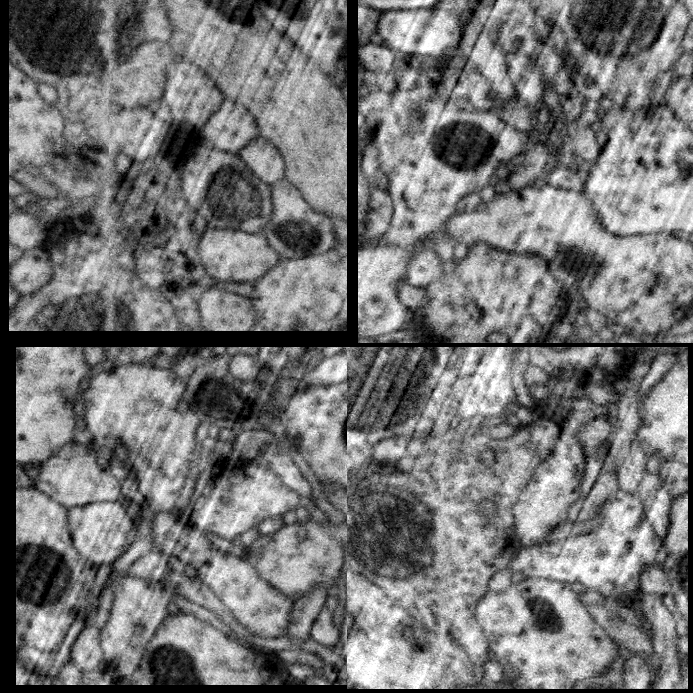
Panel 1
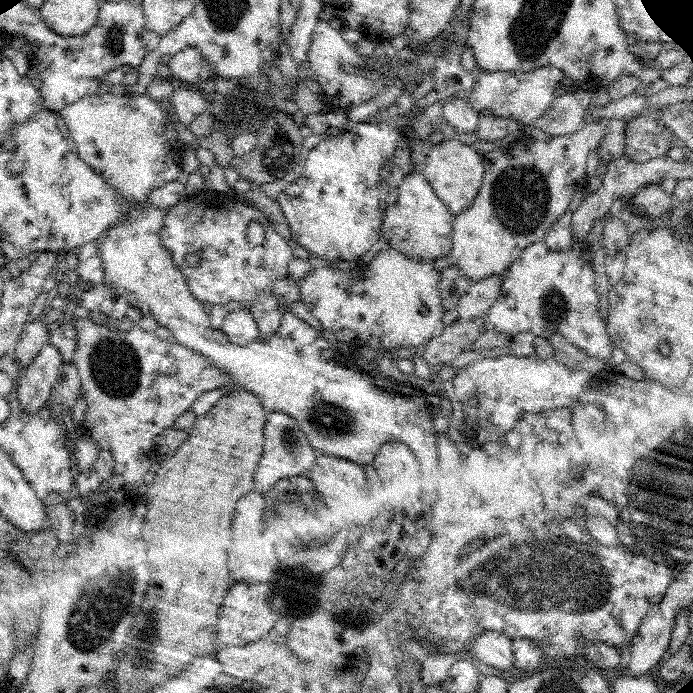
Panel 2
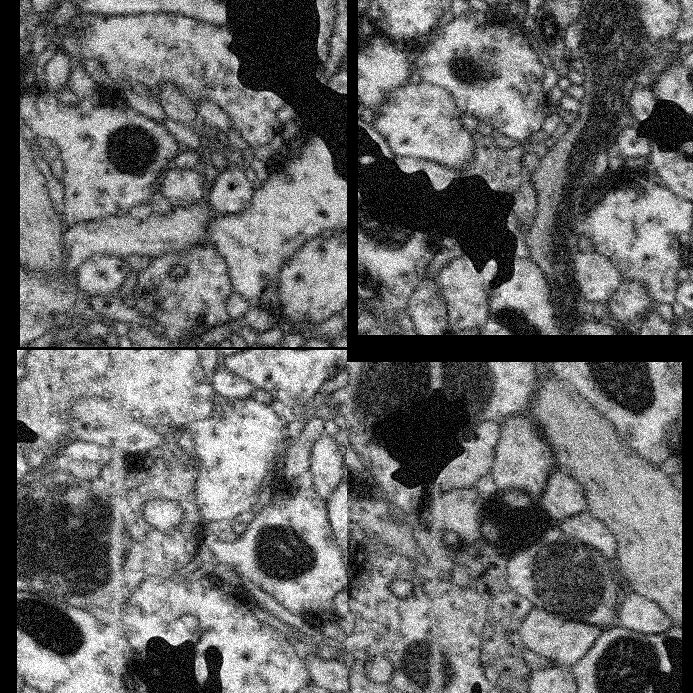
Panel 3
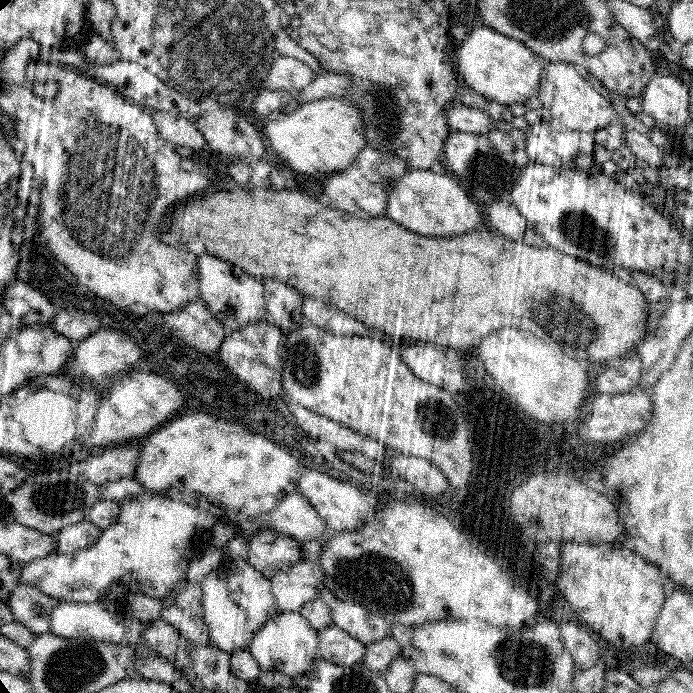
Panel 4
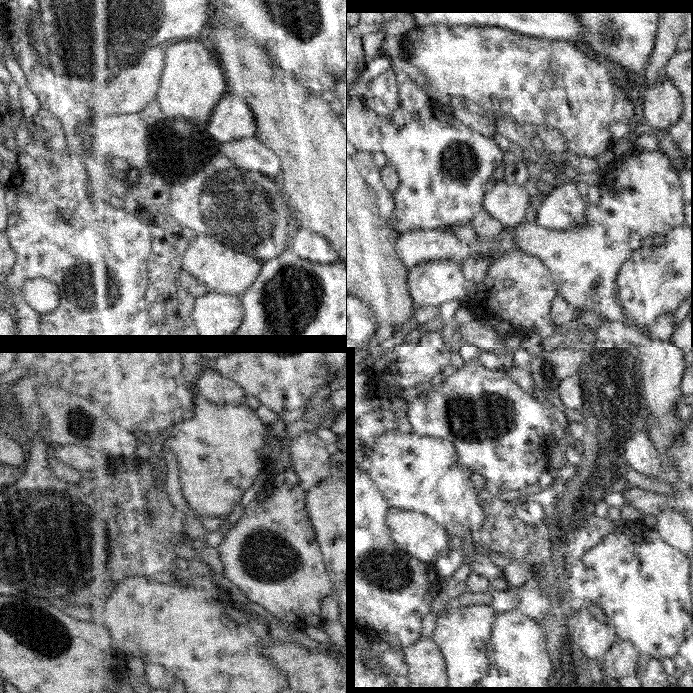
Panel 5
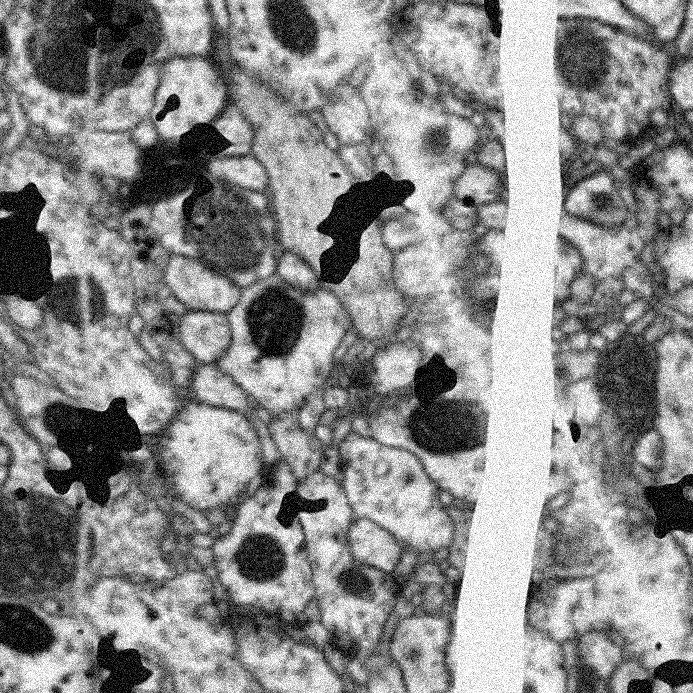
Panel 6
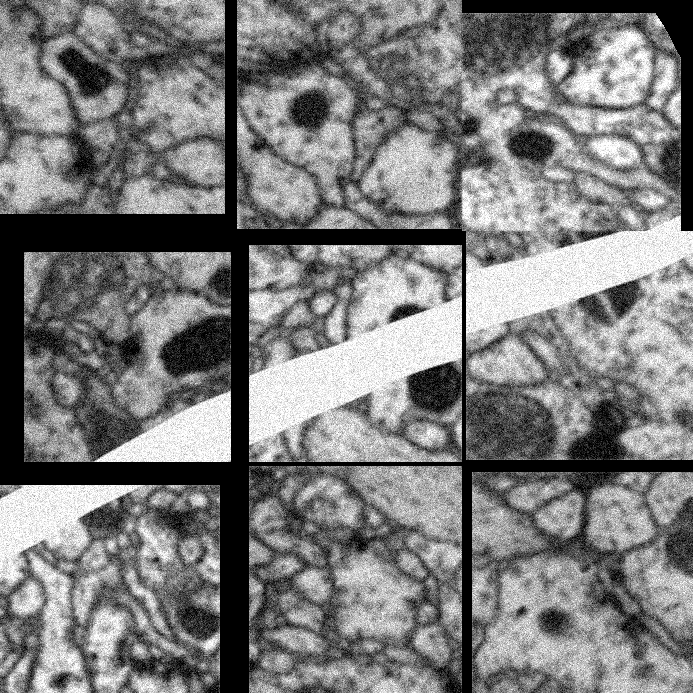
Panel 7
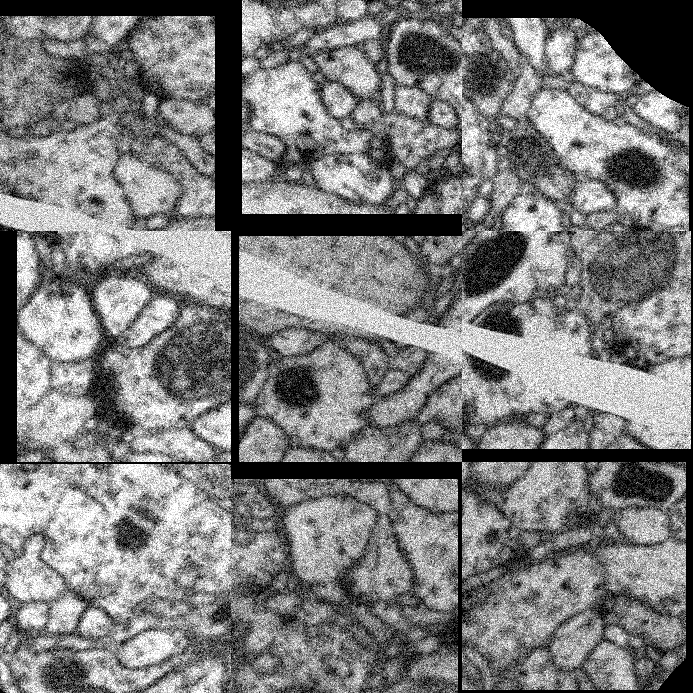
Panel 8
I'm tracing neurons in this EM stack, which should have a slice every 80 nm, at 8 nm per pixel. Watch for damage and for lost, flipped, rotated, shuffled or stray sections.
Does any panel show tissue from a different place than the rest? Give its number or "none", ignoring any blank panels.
4

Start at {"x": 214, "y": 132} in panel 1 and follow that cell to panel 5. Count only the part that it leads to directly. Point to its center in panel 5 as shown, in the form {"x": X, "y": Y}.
{"x": 233, "y": 120}

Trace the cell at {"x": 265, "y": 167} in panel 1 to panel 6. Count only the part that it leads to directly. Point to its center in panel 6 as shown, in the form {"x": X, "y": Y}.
{"x": 245, "y": 171}

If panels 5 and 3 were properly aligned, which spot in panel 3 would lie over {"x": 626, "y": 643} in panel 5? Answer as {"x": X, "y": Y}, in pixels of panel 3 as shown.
{"x": 629, "y": 291}

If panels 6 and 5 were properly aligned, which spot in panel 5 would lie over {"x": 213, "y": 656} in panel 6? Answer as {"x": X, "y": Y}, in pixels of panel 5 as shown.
{"x": 226, "y": 656}

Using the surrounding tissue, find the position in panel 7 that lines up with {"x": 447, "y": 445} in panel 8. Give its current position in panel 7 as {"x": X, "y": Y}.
{"x": 284, "y": 219}

